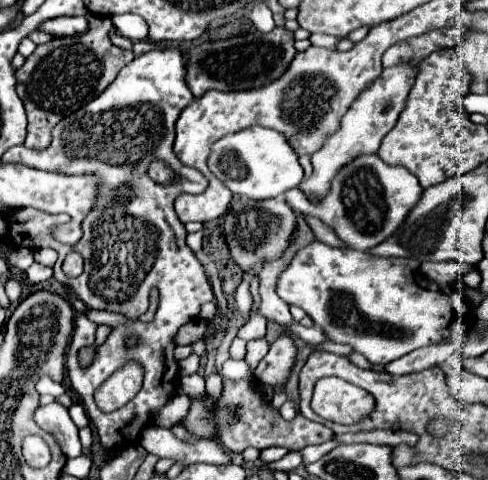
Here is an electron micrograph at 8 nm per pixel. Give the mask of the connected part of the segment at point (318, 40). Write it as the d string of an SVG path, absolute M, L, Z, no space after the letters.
M315 33L315 35L309 37L309 41L311 41L311 45L317 45L317 47L335 49L335 43L337 43L339 39L337 39L337 37L331 37L331 35L319 35L319 33Z

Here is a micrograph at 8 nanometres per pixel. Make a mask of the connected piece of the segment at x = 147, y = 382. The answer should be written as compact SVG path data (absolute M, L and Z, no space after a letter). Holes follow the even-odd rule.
M153 49L149 53L143 53L139 57L135 57L129 65L125 65L121 69L121 73L117 75L117 79L89 105L85 105L83 109L63 117L51 131L51 143L47 149L27 149L27 147L13 147L2 156L3 163L23 163L28 167L37 167L37 169L45 169L45 171L63 171L63 173L71 173L71 175L79 175L79 173L95 173L99 179L103 179L103 197L99 197L99 205L91 211L91 215L87 215L81 223L83 229L83 237L81 241L91 241L91 251L87 251L85 245L63 245L57 239L51 237L51 227L67 223L69 217L67 215L49 215L37 209L31 209L31 215L27 213L27 217L23 215L23 219L29 219L27 223L23 223L23 227L27 231L19 231L15 229L21 223L21 215L15 219L15 223L9 227L9 241L13 241L15 247L29 247L29 249L39 249L39 247L51 247L59 253L59 261L55 263L55 279L65 283L67 287L73 289L73 293L77 293L77 297L87 303L93 309L109 309L109 311L121 311L127 317L133 319L133 323L129 327L115 327L113 333L109 335L107 343L103 347L95 349L95 357L91 361L91 365L83 367L79 363L79 351L83 347L91 347L95 343L95 329L97 325L93 321L89 321L85 315L79 315L75 319L75 329L71 335L71 343L69 343L69 351L67 351L67 369L69 369L69 379L73 389L81 395L83 399L83 407L91 419L91 423L97 429L99 435L99 443L103 449L117 449L119 445L125 445L133 439L139 439L141 429L153 419L155 411L161 409L177 391L177 361L173 359L173 349L175 349L175 333L179 331L181 325L197 319L199 315L199 307L207 301L213 301L213 289L207 281L207 275L203 271L203 265L199 263L199 259L195 257L195 253L187 247L185 243L185 227L179 221L177 213L173 211L173 199L187 191L187 193L201 193L207 187L207 179L197 171L191 169L187 165L183 165L175 153L171 143L175 141L175 121L179 117L179 113L193 101L193 93L187 89L185 83L185 63L183 63L183 53L179 49ZM153 161L165 161L175 173L177 173L177 181L171 185L161 185L157 181L153 181L147 175L147 165ZM69 251L79 251L85 257L85 271L83 275L79 275L77 279L69 279L63 269L61 263L65 259L65 255ZM153 287L159 287L161 291L161 303L159 309L155 313L155 319L151 323L141 323L137 317L141 313L147 311L147 299L149 299L149 291ZM127 339L135 339L137 343L131 347L125 341ZM127 361L139 361L145 367L145 379L143 379L143 387L141 391L121 409L117 409L117 413L103 413L95 401L93 401L93 393L95 389L113 373L117 371L121 365L125 365Z

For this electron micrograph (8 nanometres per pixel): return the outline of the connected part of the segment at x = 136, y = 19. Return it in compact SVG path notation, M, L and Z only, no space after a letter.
M114 15L111 17L112 23L116 30L127 37L127 39L137 39L143 41L147 39L149 33L149 25L145 23L143 17L139 15Z

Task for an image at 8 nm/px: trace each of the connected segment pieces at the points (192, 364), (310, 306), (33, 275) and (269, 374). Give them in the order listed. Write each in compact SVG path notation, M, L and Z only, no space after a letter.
M191 353L187 359L183 359L181 363L181 373L183 375L191 375L191 373L195 373L197 371L197 367L199 367L199 357L195 355L195 353Z
M313 241L295 253L279 275L275 291L287 305L301 307L323 329L327 339L353 347L353 351L365 355L375 367L385 367L419 347L444 341L445 331L455 316L453 303L465 301L463 285L439 285L431 281L421 273L419 259L375 257L365 251L329 247L321 241Z
M33 263L25 273L31 283L41 283L41 281L47 281L53 277L53 269L47 265L41 265L41 263Z
M287 335L279 337L275 341L275 345L269 349L267 357L255 369L257 381L263 385L271 385L271 387L285 383L291 373L291 367L295 363L295 353L297 351L295 351L291 337L287 337Z

